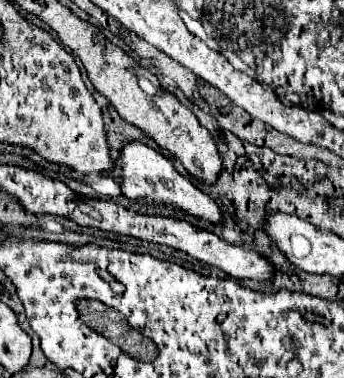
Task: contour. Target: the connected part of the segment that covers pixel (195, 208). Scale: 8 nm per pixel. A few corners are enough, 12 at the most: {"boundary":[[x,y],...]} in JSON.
{"boundary":[[124,145],[120,189],[212,225],[222,211],[170,159]]}

